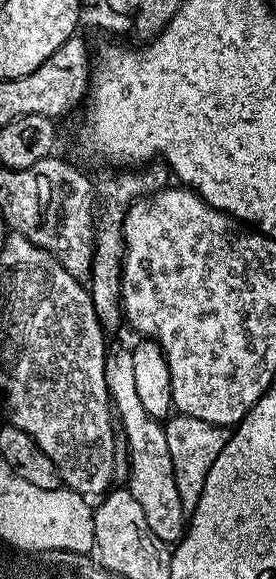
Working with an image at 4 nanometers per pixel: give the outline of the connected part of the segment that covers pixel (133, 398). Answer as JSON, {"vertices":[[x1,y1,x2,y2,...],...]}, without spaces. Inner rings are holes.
{"vertices":[[110,349,106,353,105,382,109,385,111,406,119,419,120,429,121,426,125,429,123,442,127,447,129,459,127,488,131,496,139,500,139,508,143,508,147,528,151,528,151,532,159,536,159,540,167,544,176,544,181,541,181,536,187,529,187,513,182,509,179,492,176,491,165,427,158,419,151,417,139,401,139,392,135,392,133,355,128,349]]}

